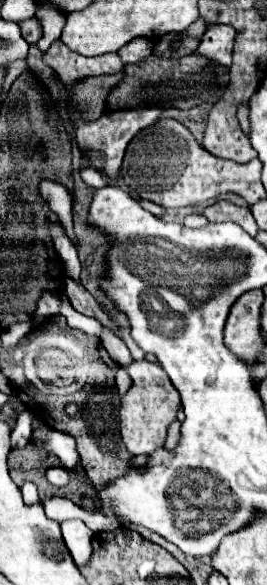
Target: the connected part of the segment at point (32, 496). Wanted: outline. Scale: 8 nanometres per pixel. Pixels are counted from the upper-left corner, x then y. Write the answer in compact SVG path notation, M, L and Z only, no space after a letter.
M24 483L22 485L22 499L26 505L34 505L34 503L40 503L40 497L38 497L38 489L34 483Z

